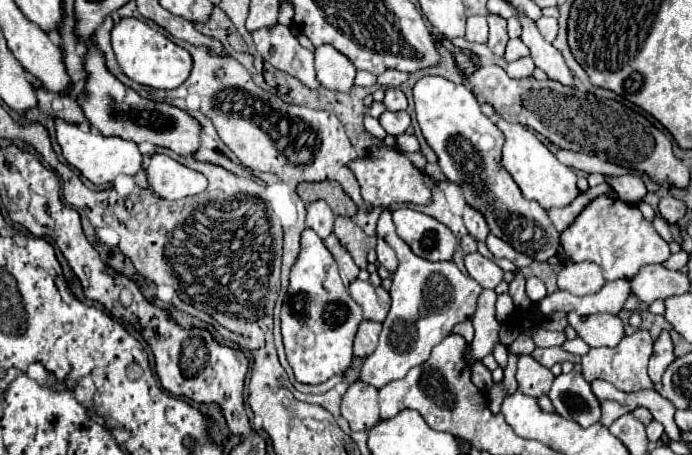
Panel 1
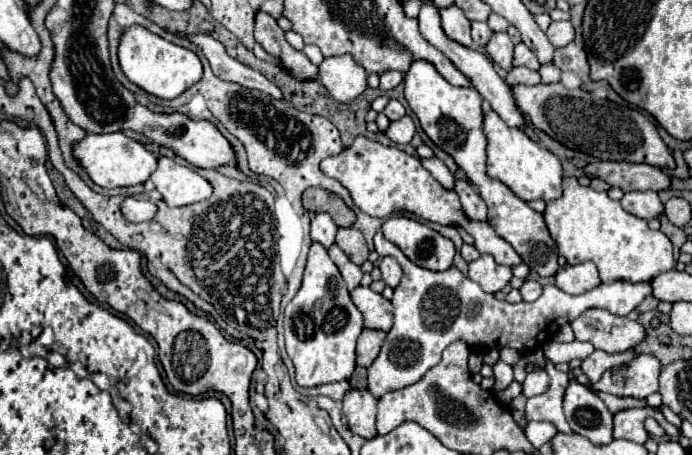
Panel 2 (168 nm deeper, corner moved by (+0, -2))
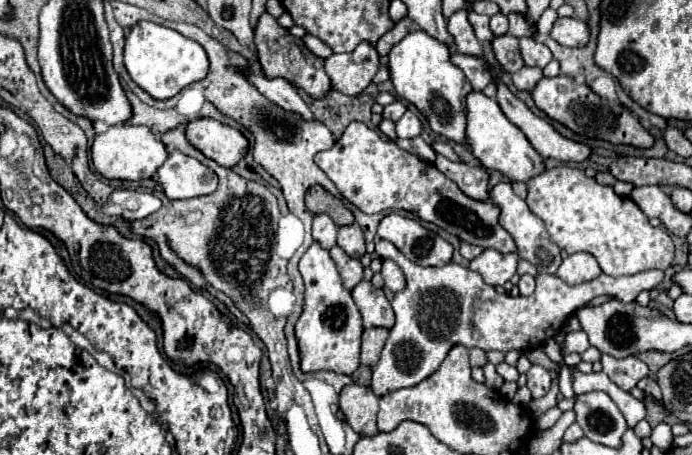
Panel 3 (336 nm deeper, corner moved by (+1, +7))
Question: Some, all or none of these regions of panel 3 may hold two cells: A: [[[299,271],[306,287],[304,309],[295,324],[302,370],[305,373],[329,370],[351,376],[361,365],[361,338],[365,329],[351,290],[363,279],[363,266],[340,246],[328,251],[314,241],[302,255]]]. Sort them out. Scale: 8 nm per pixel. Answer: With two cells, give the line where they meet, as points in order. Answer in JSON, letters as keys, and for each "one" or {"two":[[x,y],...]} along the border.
{"A":{"two":[[329,251],[329,256],[339,273],[342,284],[350,291]]}}

